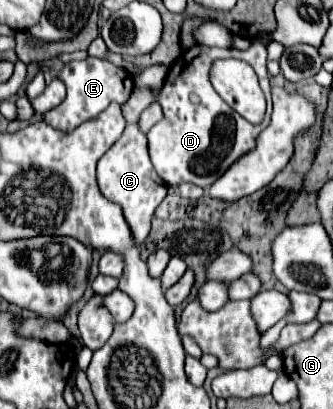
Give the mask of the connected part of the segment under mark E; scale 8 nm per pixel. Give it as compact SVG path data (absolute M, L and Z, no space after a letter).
M87 57L85 61L67 63L63 67L63 71L59 71L59 79L67 85L67 97L59 107L45 113L45 123L49 123L55 129L61 129L61 131L71 131L71 129L79 127L81 123L97 117L99 111L107 109L111 101L125 103L134 89L133 79L123 81L121 67L115 67L113 63L101 61L97 57Z

